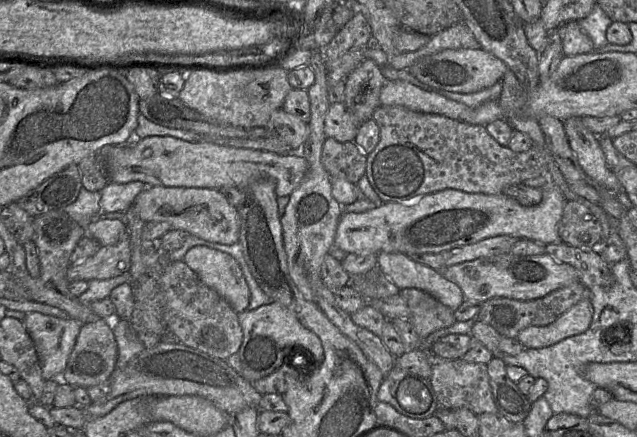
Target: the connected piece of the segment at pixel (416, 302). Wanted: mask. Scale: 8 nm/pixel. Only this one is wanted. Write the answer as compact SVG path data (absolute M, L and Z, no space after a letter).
M406 288L404 290L401 290L400 294L405 298L407 302L407 305L410 310L409 320L413 324L419 337L423 340L423 346L424 346L424 341L429 335L431 335L432 333L438 330L449 328L453 324L455 324L457 321L454 316L454 310L445 306L440 301L438 301L436 298L434 298L433 296L431 296L430 294L426 293L423 290L416 289L416 288Z

